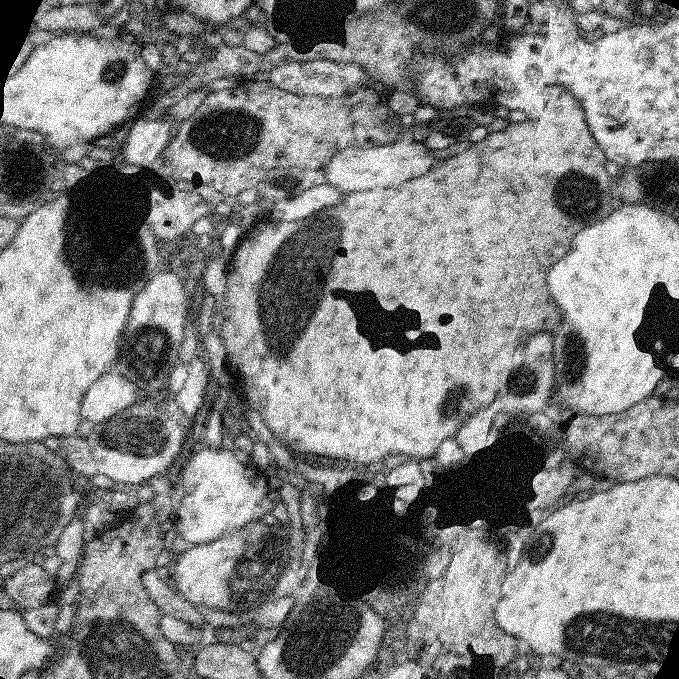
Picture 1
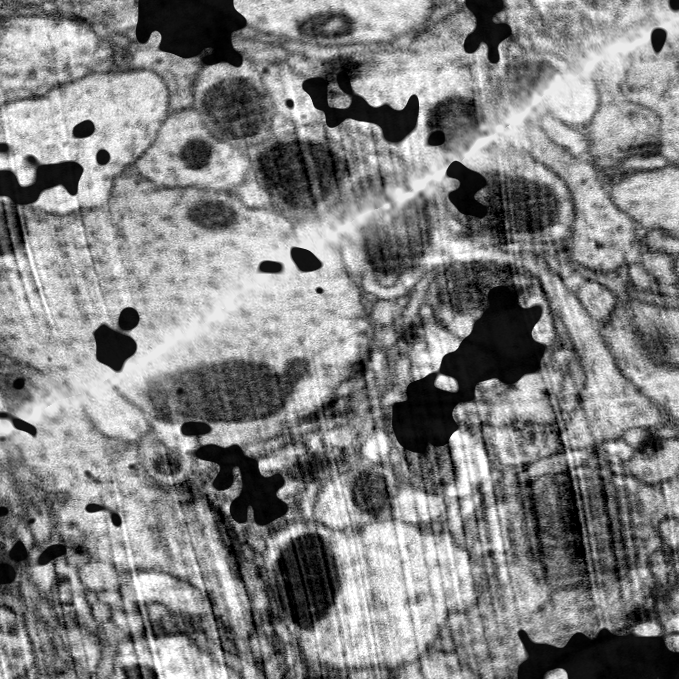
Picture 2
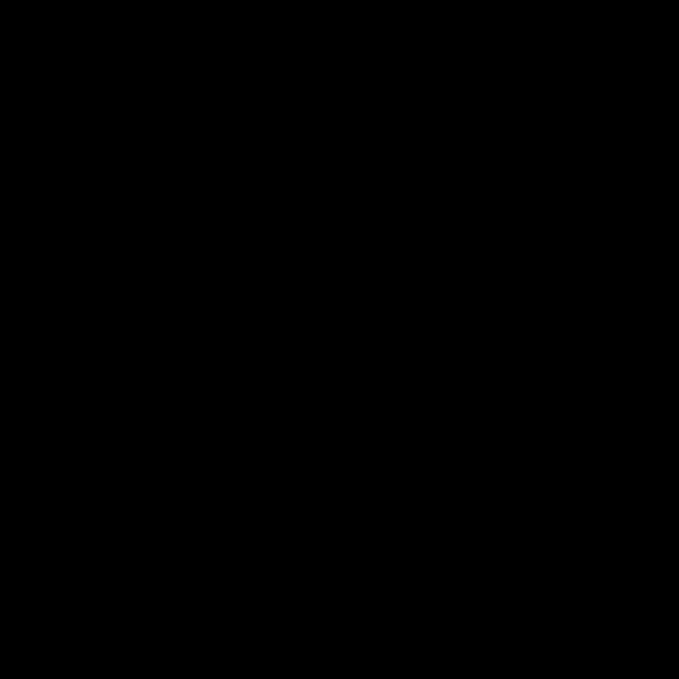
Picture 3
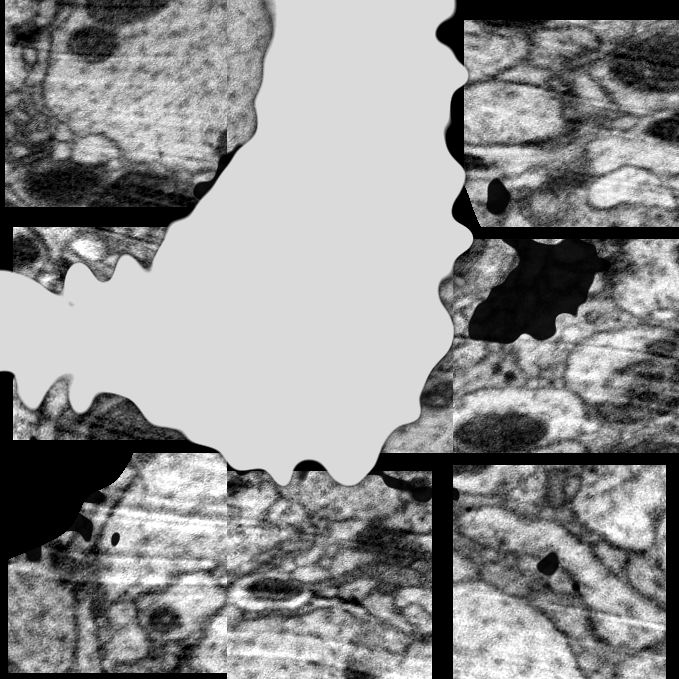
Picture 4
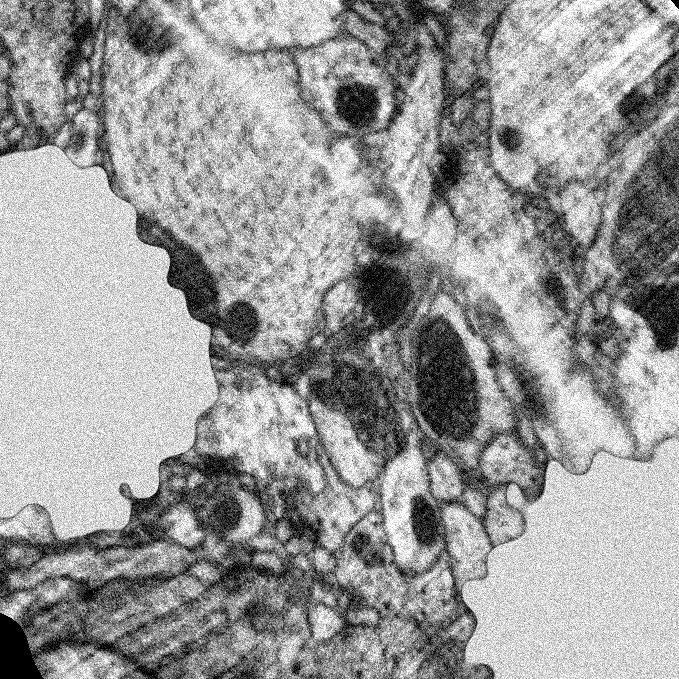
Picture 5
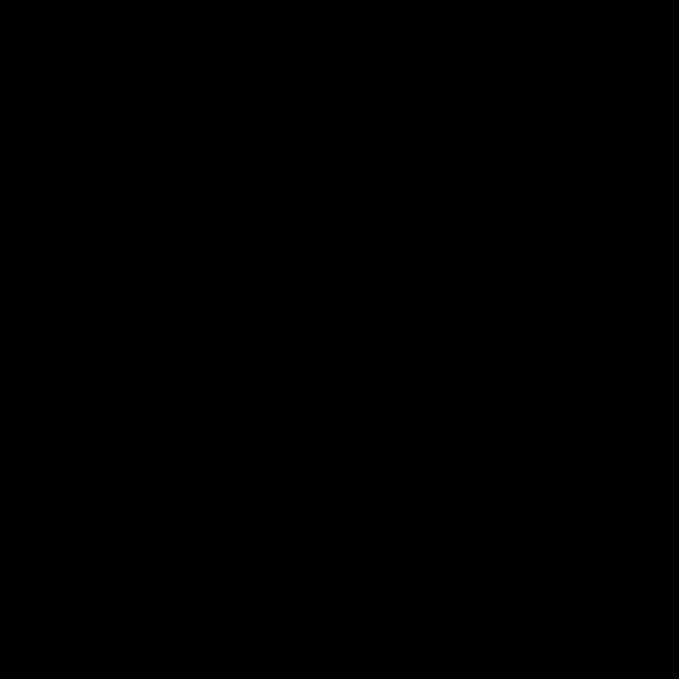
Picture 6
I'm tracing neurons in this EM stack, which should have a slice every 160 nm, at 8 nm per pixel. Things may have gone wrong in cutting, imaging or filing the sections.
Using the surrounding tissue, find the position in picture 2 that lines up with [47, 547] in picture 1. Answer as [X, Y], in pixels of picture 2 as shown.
[612, 467]

